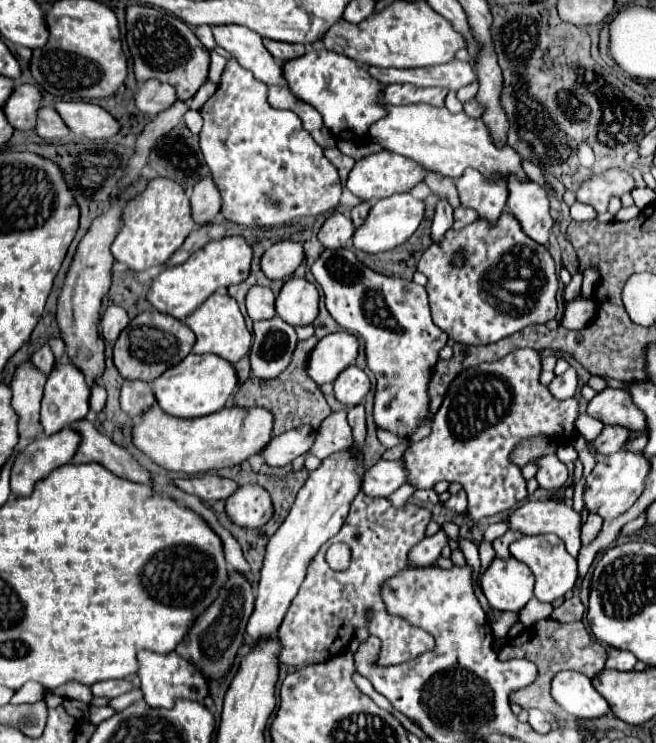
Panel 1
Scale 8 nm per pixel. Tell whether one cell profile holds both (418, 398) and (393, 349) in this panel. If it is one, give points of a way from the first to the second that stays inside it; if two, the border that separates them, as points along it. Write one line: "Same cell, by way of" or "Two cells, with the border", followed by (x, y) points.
Same cell, by way of (420, 396)

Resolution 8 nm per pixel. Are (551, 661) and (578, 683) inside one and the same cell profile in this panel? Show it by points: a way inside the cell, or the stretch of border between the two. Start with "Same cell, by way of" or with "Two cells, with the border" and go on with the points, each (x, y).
Two cells, with the border (562, 711), (560, 705), (555, 700), (552, 700), (550, 692), (551, 681), (555, 678), (555, 675), (571, 670), (592, 678)

